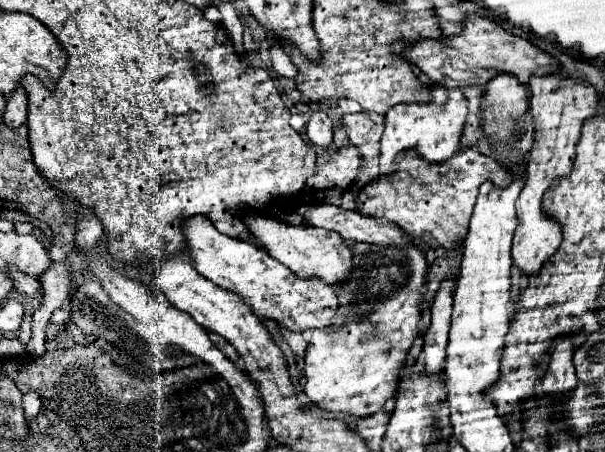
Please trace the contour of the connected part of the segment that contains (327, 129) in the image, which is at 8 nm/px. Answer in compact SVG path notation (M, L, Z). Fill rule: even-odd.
M313 111L307 123L307 137L311 139L311 143L321 145L321 147L329 147L333 141L333 123L327 117L325 111Z

